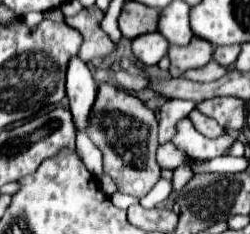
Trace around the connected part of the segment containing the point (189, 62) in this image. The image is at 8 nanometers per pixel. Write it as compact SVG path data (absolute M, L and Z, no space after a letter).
M194 37L192 43L186 47L170 47L168 57L170 57L170 75L180 77L190 69L204 67L214 55L214 45L206 39Z

